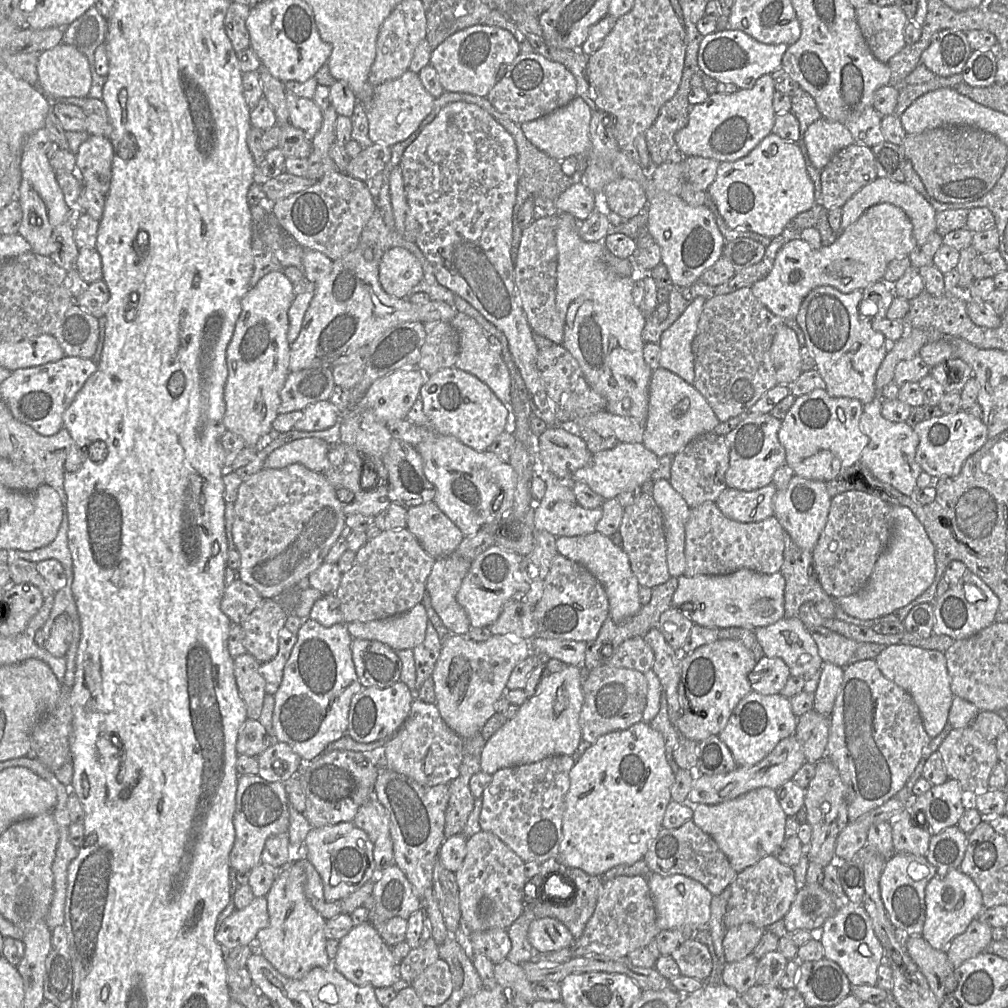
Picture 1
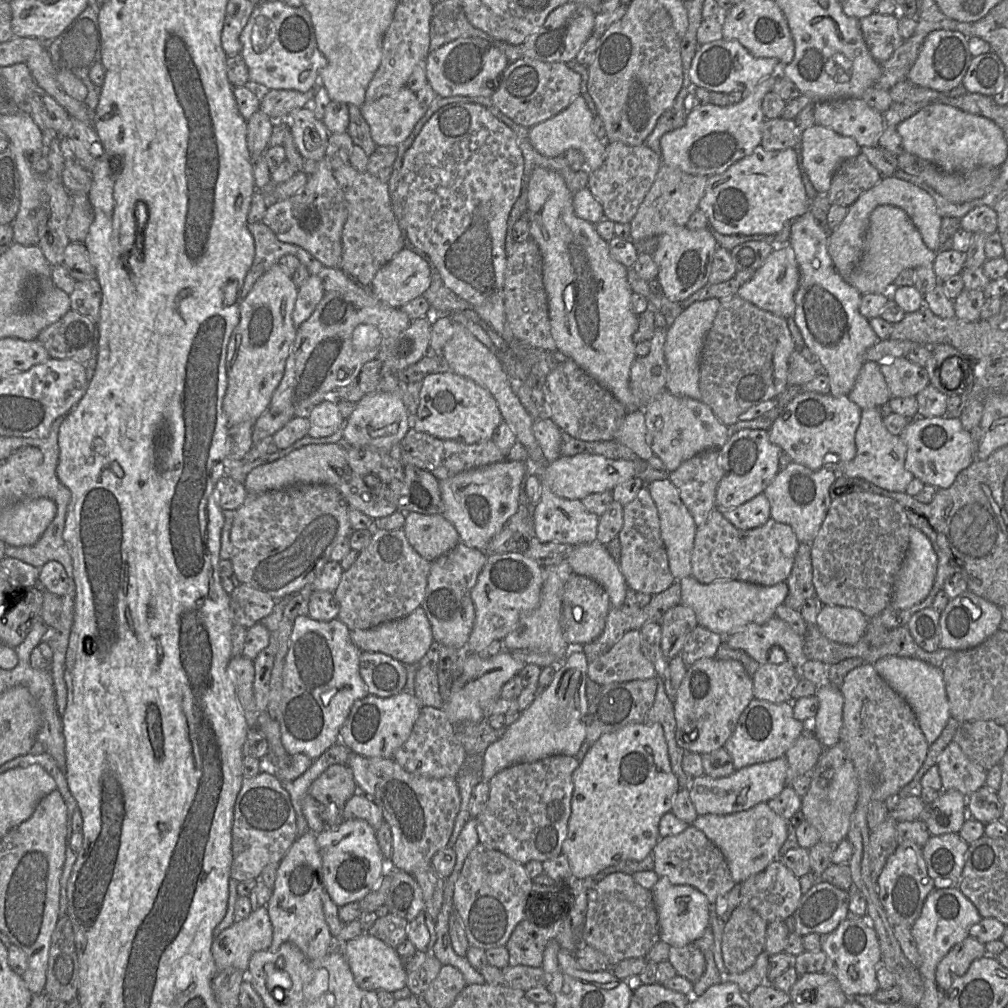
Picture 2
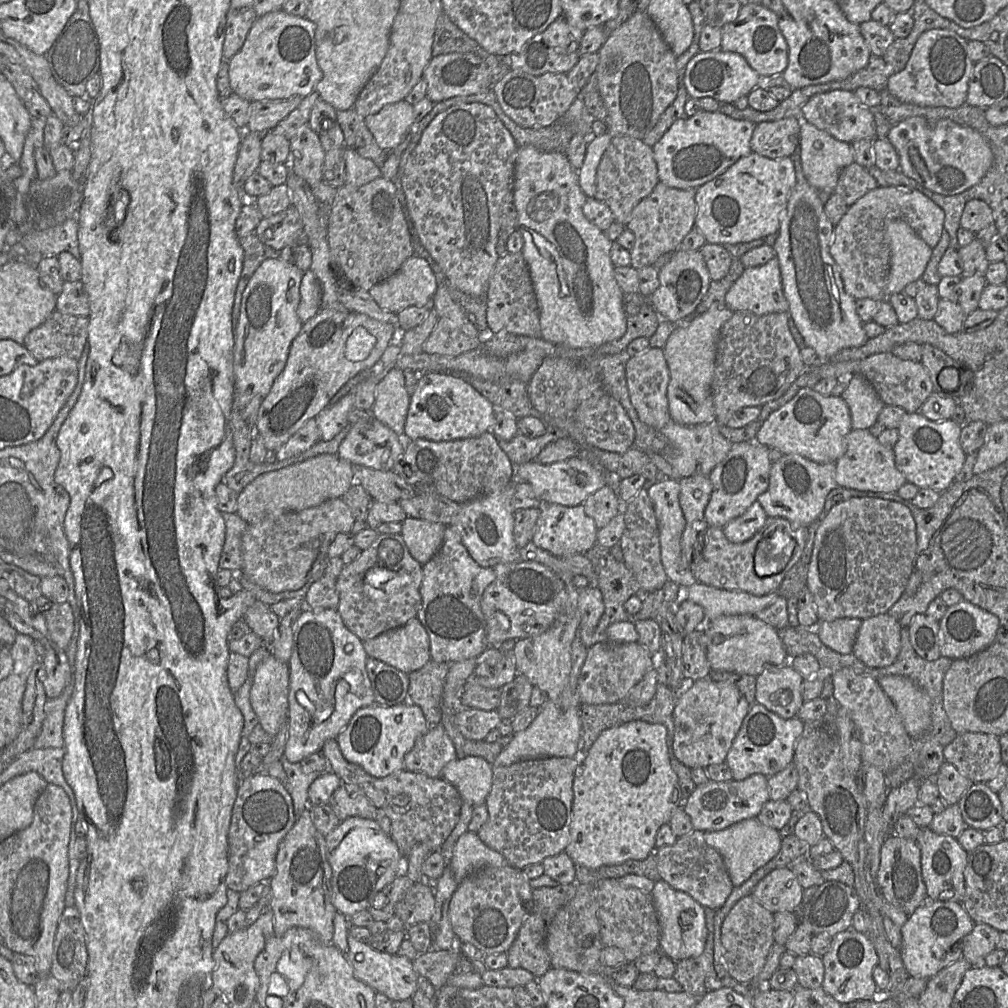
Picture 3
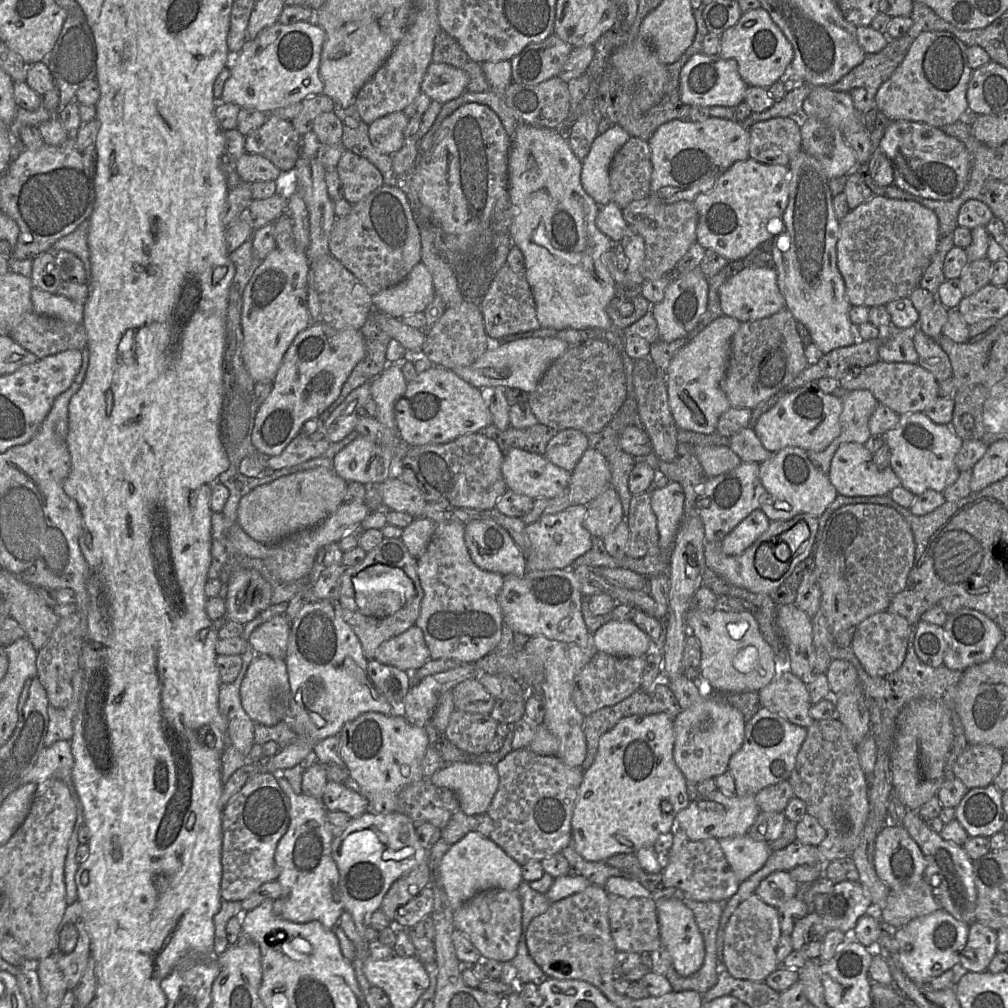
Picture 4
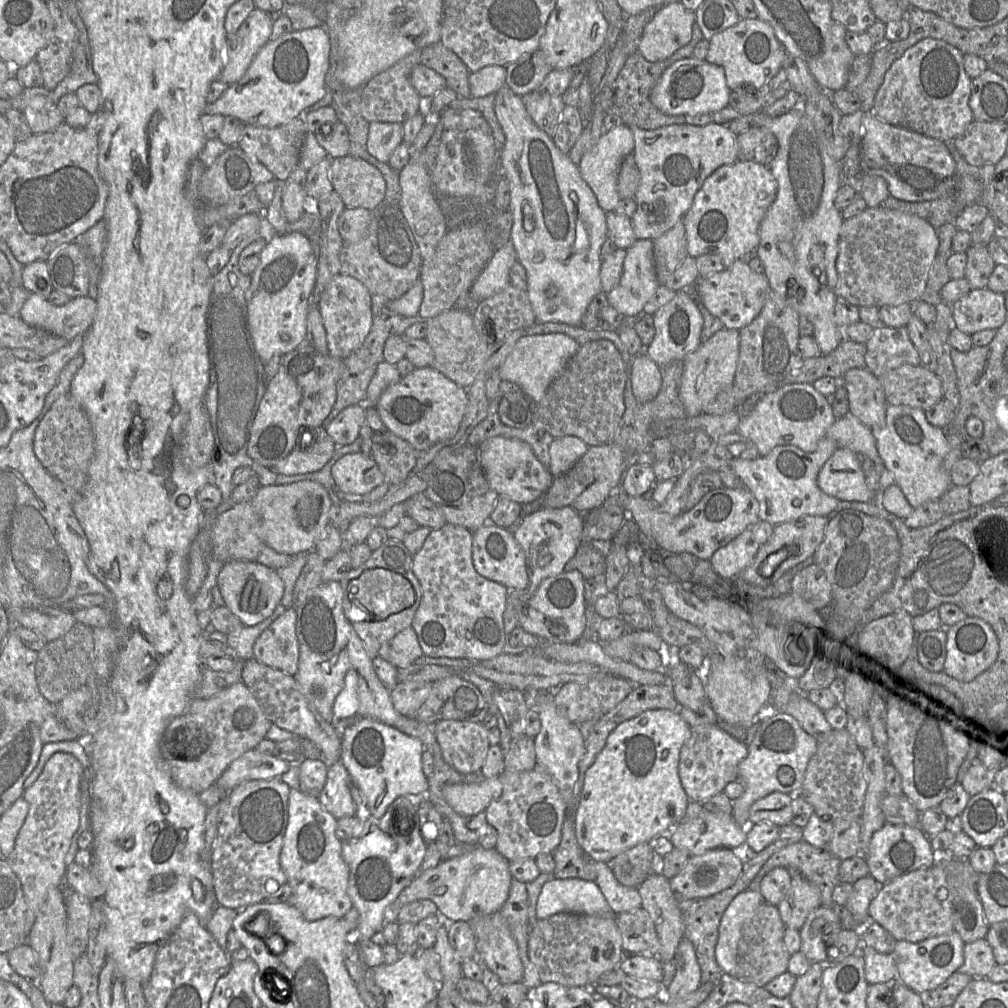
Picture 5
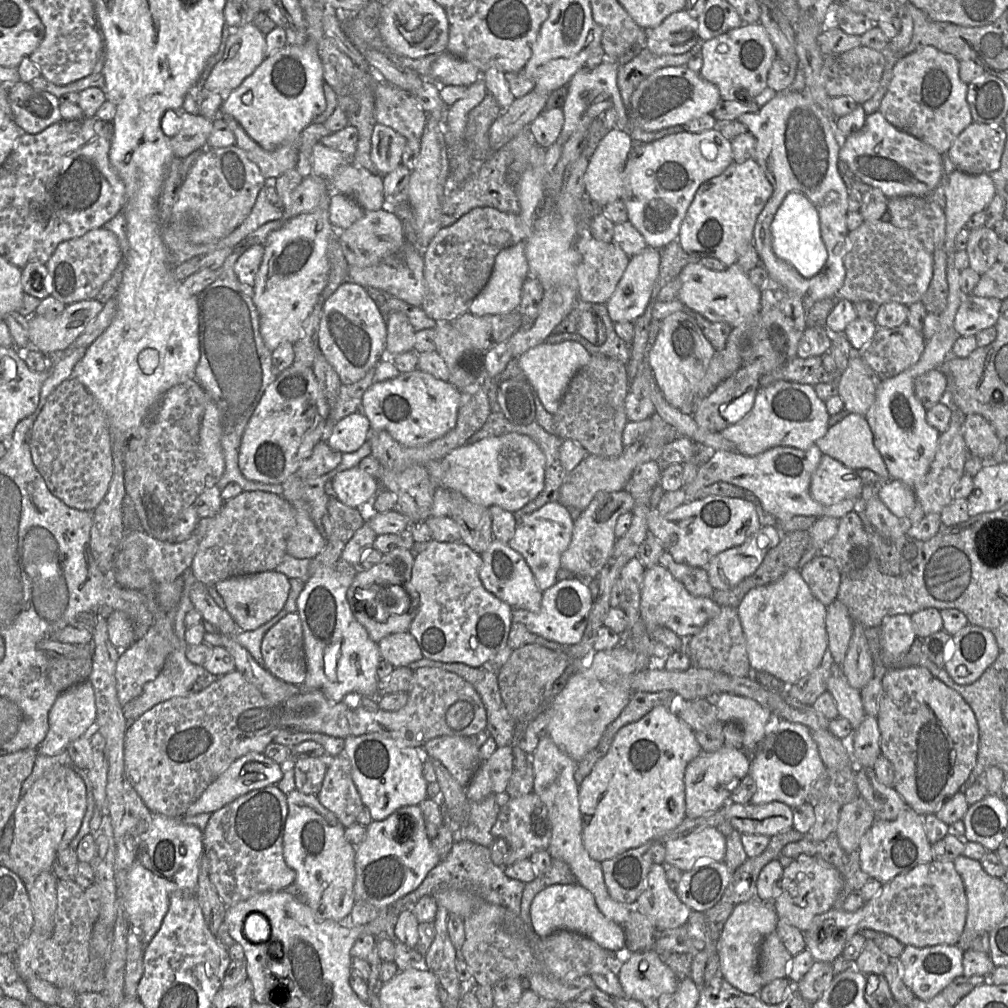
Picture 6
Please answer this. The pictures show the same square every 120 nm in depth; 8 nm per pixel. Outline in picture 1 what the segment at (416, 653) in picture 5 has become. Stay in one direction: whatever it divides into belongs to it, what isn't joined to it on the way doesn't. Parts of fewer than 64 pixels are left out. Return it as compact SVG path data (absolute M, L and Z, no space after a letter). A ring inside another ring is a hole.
M422 603L407 612L369 622L351 622L347 630L353 639L377 640L393 650L413 649L425 638L428 615Z

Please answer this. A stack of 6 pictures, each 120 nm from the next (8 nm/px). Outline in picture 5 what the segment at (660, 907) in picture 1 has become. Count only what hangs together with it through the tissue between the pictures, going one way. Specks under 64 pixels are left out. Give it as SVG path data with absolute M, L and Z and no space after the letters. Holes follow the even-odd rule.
M683 937L679 942L674 962L676 973L672 983L667 988L667 995L670 1000L681 999L696 991L701 985L700 966L695 949L686 937Z

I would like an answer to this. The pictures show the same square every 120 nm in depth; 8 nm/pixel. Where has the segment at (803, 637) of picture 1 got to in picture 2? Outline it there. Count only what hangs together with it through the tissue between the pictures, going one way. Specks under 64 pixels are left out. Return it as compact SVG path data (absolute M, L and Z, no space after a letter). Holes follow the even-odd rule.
M773 617L765 624L748 624L723 637L723 641L730 648L745 651L760 665L768 662L768 653L773 647L782 649L787 661L797 669L807 660L803 651L803 637L777 617Z

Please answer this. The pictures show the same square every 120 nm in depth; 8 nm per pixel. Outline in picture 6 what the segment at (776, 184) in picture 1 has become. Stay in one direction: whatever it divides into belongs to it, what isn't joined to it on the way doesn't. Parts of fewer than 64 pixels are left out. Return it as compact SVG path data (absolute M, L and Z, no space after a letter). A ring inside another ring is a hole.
M754 159L732 162L720 175L702 183L681 222L677 241L692 257L715 257L727 268L749 245L757 217L773 192L773 186Z

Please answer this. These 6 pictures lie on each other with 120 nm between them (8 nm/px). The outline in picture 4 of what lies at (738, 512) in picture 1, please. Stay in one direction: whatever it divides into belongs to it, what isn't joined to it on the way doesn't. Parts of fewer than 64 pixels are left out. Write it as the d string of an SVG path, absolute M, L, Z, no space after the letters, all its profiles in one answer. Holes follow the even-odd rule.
M761 509L751 512L722 541L726 555L739 555L750 547L769 527L770 520Z

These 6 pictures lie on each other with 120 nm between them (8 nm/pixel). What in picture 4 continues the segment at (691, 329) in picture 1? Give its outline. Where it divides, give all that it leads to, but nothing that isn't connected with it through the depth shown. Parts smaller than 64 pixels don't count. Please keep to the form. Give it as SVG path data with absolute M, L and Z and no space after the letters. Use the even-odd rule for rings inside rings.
M722 315L672 358L666 371L666 386L669 407L678 429L711 434L716 431L719 417L731 407L721 382L728 366L731 339L739 326L735 318Z

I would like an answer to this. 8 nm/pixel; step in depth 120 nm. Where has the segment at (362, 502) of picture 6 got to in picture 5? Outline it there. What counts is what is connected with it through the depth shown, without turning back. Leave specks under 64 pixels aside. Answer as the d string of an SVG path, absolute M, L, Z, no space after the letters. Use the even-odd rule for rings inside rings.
M362 452L342 456L335 462L331 472L341 492L356 496L370 492L385 481L375 461Z

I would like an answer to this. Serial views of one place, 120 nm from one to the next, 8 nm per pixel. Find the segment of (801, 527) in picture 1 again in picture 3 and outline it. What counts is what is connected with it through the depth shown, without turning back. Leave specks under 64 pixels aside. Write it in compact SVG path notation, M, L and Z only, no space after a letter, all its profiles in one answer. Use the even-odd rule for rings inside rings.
M785 454L770 469L768 489L757 498L768 517L786 518L794 525L809 527L821 514L827 495L838 486L836 464L820 464L798 454Z

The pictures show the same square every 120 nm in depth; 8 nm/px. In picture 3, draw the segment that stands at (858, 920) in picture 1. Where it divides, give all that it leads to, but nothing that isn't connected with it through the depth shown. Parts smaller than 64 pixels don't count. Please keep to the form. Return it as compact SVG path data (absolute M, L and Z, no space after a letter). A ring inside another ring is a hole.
M853 927L839 932L833 937L830 950L822 956L824 964L823 990L839 1003L857 1000L871 1000L881 997L872 977L879 960L875 948L867 934L857 932Z

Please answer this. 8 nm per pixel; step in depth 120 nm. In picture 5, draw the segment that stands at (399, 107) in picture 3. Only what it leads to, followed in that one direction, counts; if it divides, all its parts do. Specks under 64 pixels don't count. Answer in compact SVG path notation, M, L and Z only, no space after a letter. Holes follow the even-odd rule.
M369 123L368 151L378 161L388 163L394 150L403 142L403 124Z

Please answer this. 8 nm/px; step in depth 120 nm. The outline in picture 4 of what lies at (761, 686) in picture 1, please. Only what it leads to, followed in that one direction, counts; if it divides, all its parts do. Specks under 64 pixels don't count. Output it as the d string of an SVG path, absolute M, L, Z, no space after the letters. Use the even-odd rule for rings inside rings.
M788 669L779 672L758 693L762 707L782 715L789 722L806 729L813 723L807 684Z

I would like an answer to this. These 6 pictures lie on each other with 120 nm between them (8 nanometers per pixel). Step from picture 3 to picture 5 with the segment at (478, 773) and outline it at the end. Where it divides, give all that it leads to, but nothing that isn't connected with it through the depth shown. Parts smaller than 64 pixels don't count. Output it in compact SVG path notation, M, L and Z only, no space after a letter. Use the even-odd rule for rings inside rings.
M500 777L484 778L479 782L448 784L443 788L446 802L462 816L473 816L486 811L503 790Z

